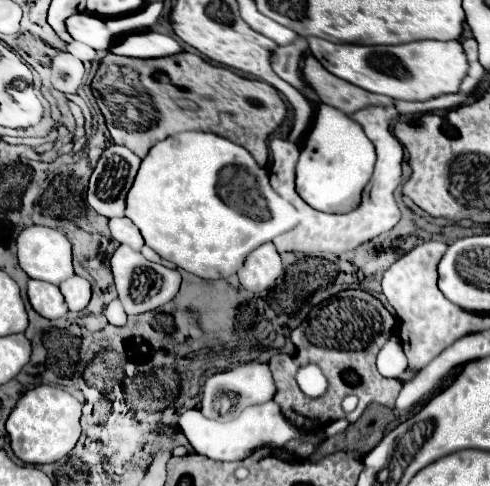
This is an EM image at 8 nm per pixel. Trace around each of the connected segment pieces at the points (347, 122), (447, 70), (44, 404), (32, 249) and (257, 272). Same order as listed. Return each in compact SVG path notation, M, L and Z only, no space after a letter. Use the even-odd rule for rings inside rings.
M320 104L308 140L296 166L296 190L300 198L320 212L352 212L360 206L362 190L372 178L376 148L362 126L348 114L328 104Z
M308 38L310 52L342 80L348 80L368 92L386 94L394 100L430 100L442 94L458 92L466 72L468 62L458 40L438 42L420 40L398 46L360 46L360 44L334 44L322 38Z
M42 384L28 390L12 410L6 420L6 430L10 434L12 452L26 464L50 464L58 462L66 454L72 452L80 438L80 416L82 404L62 388L48 386L46 398L46 385Z
M28 226L18 236L20 268L36 280L60 284L72 270L72 252L68 238L54 228Z
M268 242L248 254L244 266L238 272L238 278L246 290L262 292L274 284L282 270L284 268L280 262L280 254L276 252L274 244Z

